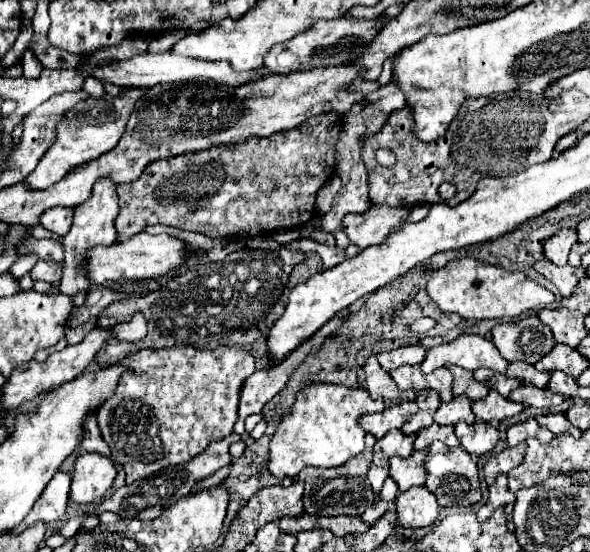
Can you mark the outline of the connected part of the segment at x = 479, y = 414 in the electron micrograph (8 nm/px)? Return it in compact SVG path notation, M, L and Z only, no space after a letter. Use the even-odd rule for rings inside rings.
M490 391L484 399L472 403L472 411L474 411L478 421L486 421L486 423L498 425L500 421L522 413L524 405L522 403L514 403L514 401L506 399L506 397L502 397L500 393L496 393L496 391Z

